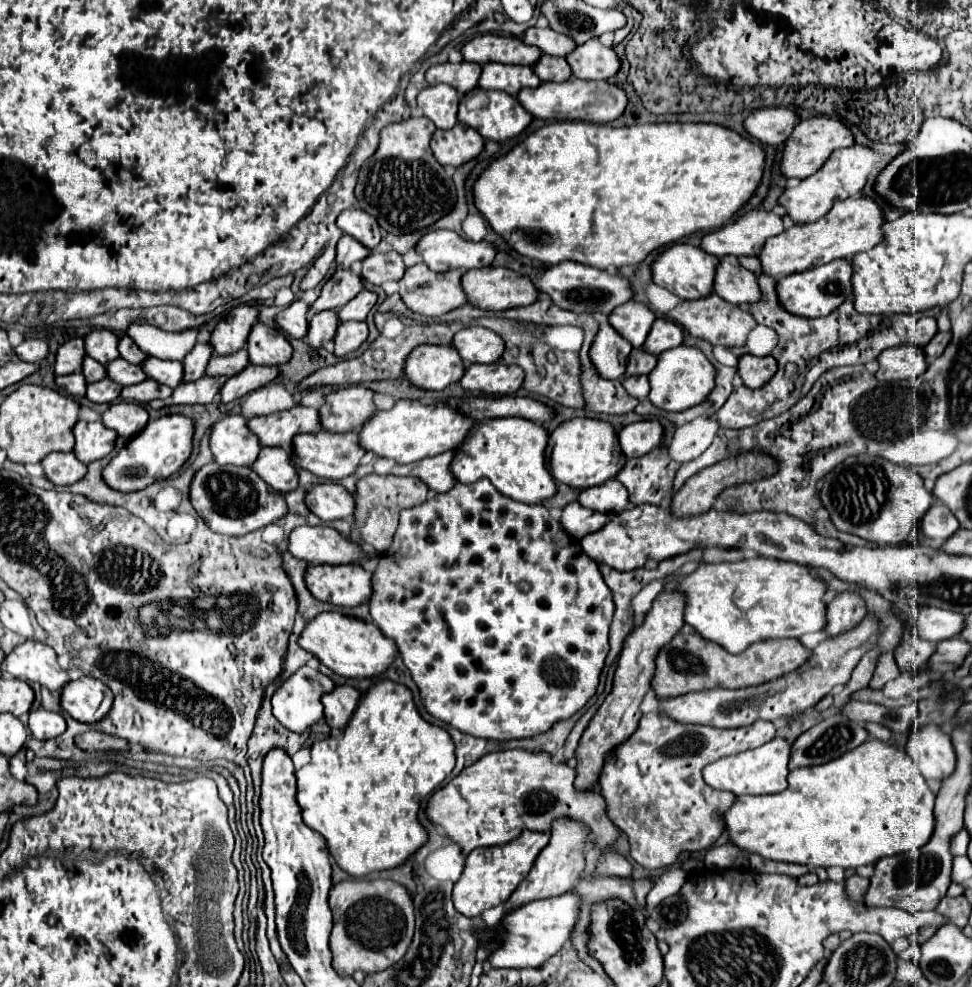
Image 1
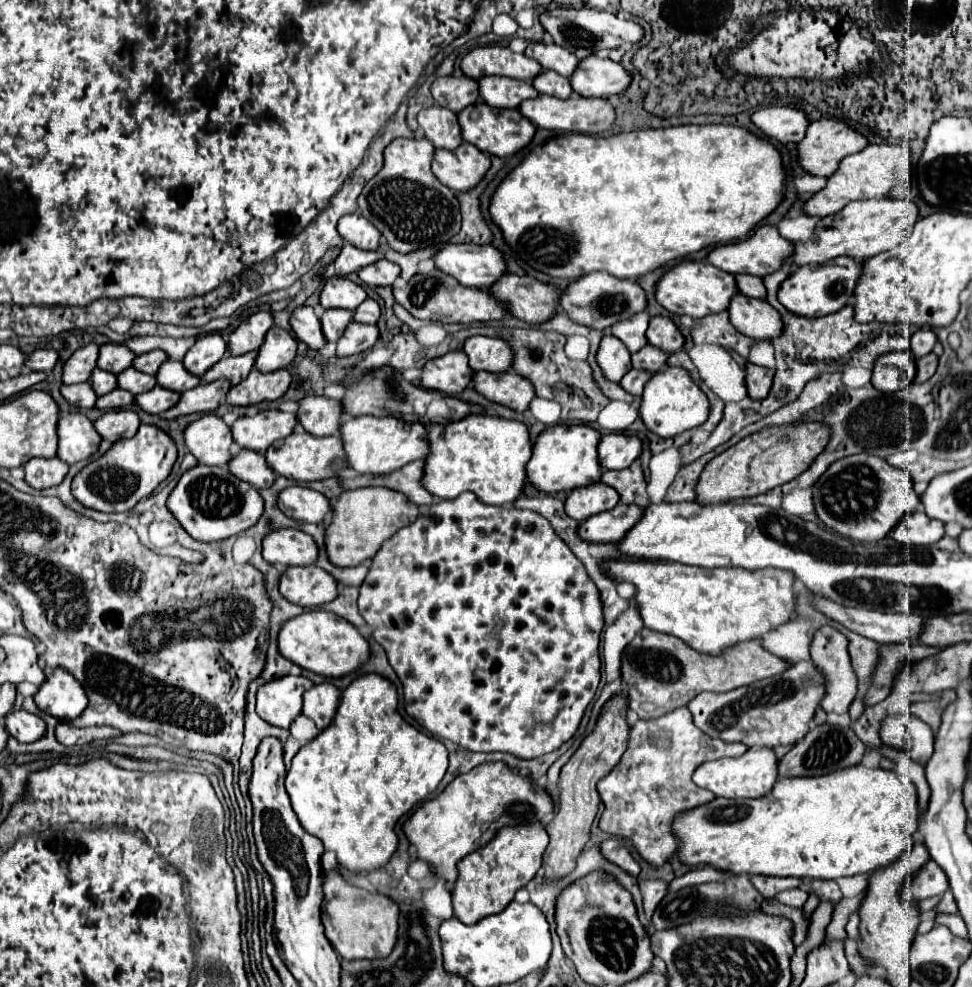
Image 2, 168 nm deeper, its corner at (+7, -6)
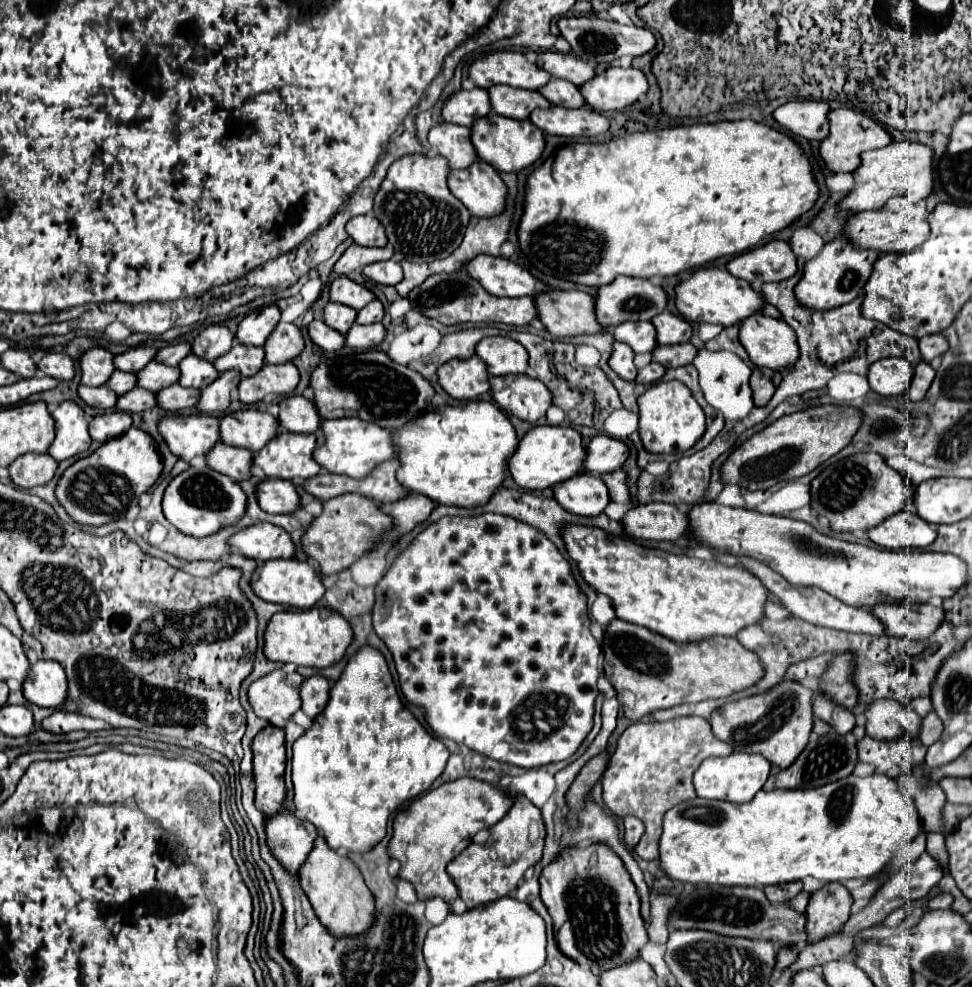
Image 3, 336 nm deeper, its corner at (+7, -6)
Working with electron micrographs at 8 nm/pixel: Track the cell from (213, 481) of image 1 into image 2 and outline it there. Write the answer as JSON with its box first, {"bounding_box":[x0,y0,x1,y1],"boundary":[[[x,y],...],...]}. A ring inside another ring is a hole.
{"bounding_box":[167,466,265,542],"boundary":[[[195,466],[177,482],[167,500],[167,508],[179,524],[199,542],[217,542],[245,532],[263,516],[265,504],[257,488],[239,480],[227,466]]]}

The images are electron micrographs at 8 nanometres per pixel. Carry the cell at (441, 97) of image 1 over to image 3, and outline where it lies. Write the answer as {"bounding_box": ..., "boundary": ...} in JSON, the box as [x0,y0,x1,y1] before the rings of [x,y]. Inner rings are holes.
{"bounding_box":[429,124,477,170],"boundary":[[[439,124],[429,132],[429,144],[447,158],[453,170],[465,170],[477,160],[477,150],[471,142],[471,130],[455,124]]]}

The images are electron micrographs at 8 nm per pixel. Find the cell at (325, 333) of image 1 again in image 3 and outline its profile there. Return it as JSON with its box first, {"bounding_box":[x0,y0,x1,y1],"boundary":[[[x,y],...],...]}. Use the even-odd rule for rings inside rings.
{"bounding_box":[325,302,357,334],"boundary":[[[329,302],[325,306],[325,324],[339,330],[341,334],[347,334],[349,328],[353,326],[357,318],[357,312],[351,308],[351,306],[345,306],[345,304],[335,304],[335,302]]]}

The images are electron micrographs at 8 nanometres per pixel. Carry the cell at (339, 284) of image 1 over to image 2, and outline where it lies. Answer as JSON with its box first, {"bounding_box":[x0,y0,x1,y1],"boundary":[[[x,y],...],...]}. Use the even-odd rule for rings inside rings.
{"bounding_box":[321,278,367,310],"boundary":[[[329,278],[325,280],[325,286],[321,290],[321,306],[327,308],[347,308],[347,310],[355,310],[363,300],[367,298],[365,290],[351,282],[349,278]]]}

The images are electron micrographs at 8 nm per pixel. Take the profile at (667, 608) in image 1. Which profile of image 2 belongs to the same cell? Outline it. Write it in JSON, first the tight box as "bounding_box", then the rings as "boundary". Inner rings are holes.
{"bounding_box":[543,694,631,880],"boundary":[[[615,694],[603,706],[593,732],[581,742],[569,762],[561,768],[561,796],[559,796],[559,810],[555,818],[545,826],[549,834],[549,846],[543,854],[543,878],[545,880],[561,880],[575,870],[577,856],[585,848],[591,836],[591,824],[597,814],[599,794],[597,782],[607,776],[615,764],[621,760],[623,752],[629,744],[631,726],[627,724],[627,698],[625,694]]]}

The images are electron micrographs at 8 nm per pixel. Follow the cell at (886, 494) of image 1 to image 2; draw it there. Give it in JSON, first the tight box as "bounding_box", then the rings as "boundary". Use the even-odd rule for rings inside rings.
{"bounding_box":[813,452,921,542],"boundary":[[[865,452],[833,462],[815,482],[813,502],[817,516],[827,528],[857,542],[883,540],[901,518],[915,512],[921,504],[913,480],[905,470],[893,468],[883,458]]]}

